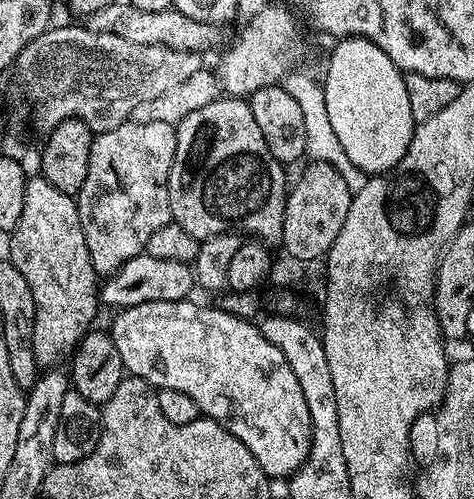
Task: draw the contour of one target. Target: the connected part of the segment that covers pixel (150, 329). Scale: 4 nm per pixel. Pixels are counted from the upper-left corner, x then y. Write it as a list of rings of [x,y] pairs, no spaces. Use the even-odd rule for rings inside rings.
[[[184,298],[180,301],[144,301],[144,305],[132,305],[131,307],[121,308],[115,314],[118,316],[115,317],[114,324],[108,327],[108,334],[112,337],[112,341],[116,345],[116,353],[120,353],[120,361],[122,362],[123,368],[136,378],[148,381],[151,387],[155,389],[176,390],[186,395],[193,403],[193,406],[205,418],[214,419],[222,427],[227,427],[250,450],[252,457],[256,457],[256,461],[264,469],[266,476],[275,477],[274,475],[283,475],[283,477],[289,477],[293,475],[294,472],[302,468],[306,458],[310,456],[311,426],[309,405],[304,399],[300,382],[297,381],[296,373],[292,371],[292,366],[288,365],[288,361],[280,349],[262,336],[261,330],[251,320],[241,319],[230,313],[224,313],[213,305],[201,307],[198,303],[190,302],[191,300],[189,298]]]

